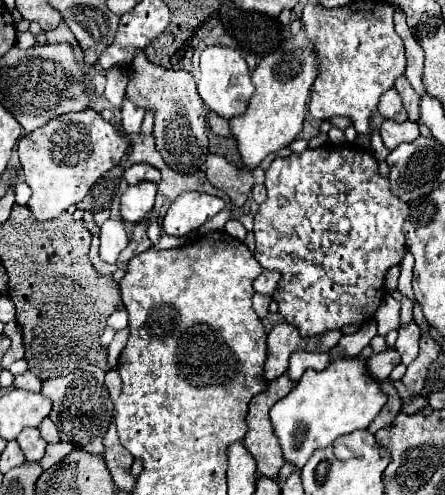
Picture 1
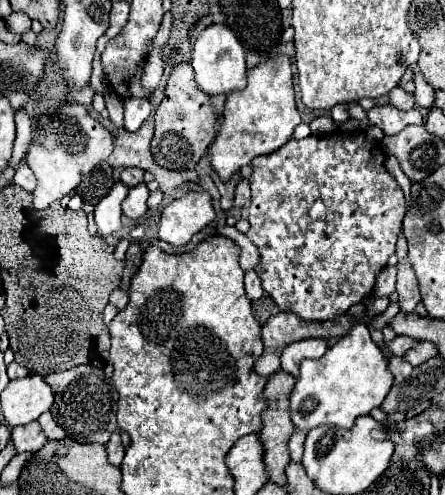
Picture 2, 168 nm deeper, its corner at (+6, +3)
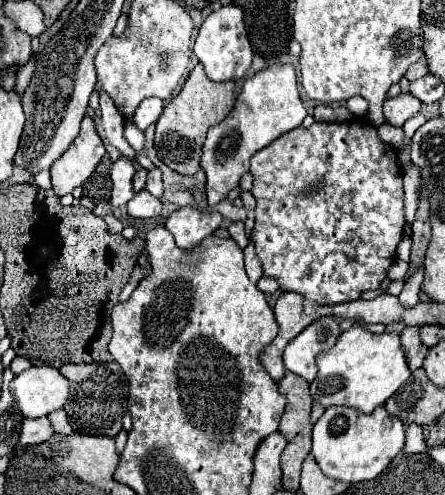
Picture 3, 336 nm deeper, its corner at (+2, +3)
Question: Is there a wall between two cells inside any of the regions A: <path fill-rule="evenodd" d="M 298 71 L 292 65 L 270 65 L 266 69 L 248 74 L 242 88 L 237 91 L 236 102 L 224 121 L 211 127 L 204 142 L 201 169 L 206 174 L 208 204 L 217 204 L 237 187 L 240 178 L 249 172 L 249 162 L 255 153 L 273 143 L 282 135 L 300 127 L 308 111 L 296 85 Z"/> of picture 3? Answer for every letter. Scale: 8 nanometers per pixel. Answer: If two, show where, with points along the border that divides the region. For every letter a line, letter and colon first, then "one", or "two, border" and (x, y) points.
A: one

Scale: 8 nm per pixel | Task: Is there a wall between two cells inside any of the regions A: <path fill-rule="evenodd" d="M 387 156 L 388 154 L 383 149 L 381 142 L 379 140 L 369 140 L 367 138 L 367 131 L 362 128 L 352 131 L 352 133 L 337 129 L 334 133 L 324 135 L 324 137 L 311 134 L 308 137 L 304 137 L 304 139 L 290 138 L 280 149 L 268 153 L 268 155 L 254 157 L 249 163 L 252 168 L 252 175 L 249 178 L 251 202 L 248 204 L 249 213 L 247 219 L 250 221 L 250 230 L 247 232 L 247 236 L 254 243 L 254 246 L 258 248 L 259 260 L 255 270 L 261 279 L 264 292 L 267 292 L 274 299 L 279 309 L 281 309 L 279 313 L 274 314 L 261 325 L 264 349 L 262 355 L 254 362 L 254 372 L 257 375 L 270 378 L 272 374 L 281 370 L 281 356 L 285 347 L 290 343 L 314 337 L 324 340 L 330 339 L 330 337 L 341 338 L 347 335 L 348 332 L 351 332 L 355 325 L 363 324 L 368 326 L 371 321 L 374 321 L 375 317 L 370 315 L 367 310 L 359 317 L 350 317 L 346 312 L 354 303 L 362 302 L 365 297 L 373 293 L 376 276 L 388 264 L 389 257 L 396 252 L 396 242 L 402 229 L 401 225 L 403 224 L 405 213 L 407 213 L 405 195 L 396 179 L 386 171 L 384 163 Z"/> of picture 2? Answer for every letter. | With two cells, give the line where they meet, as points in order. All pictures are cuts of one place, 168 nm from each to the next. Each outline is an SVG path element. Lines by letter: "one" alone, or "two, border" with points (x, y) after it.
A: two, border (280, 310), (295, 312), (303, 320), (326, 320), (341, 312), (345, 313)

